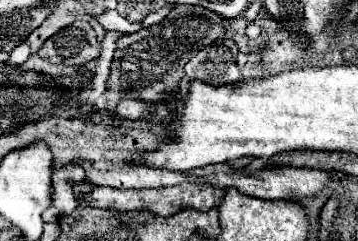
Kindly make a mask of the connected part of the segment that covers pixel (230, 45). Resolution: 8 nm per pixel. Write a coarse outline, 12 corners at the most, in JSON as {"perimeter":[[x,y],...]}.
{"perimeter":[[232,38],[202,48],[184,68],[186,80],[242,80]]}

